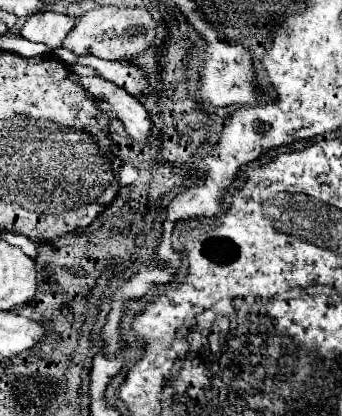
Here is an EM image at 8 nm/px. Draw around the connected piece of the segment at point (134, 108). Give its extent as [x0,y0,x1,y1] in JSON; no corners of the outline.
[80,78,152,142]

